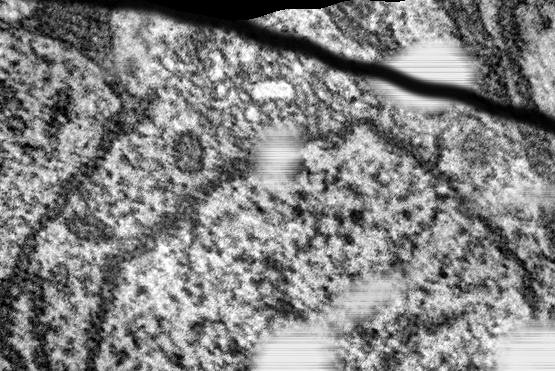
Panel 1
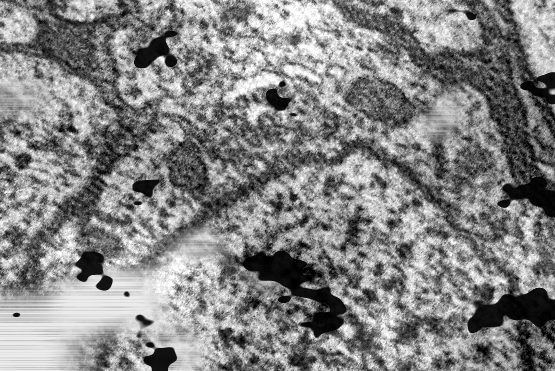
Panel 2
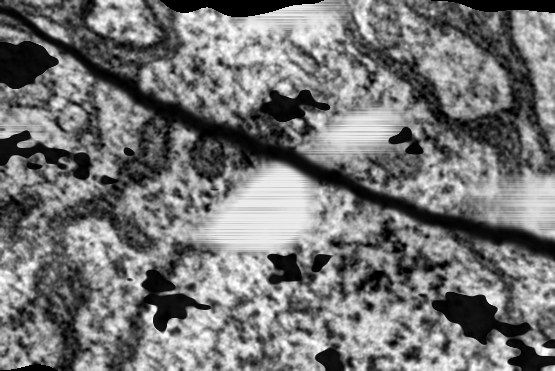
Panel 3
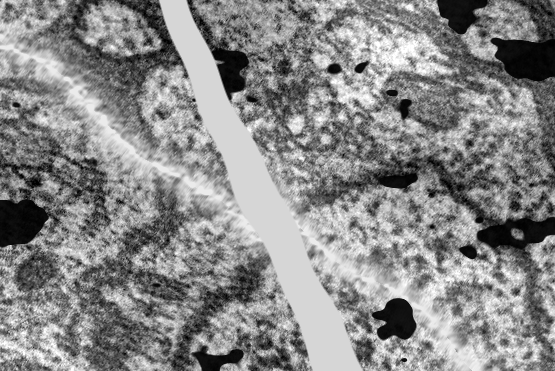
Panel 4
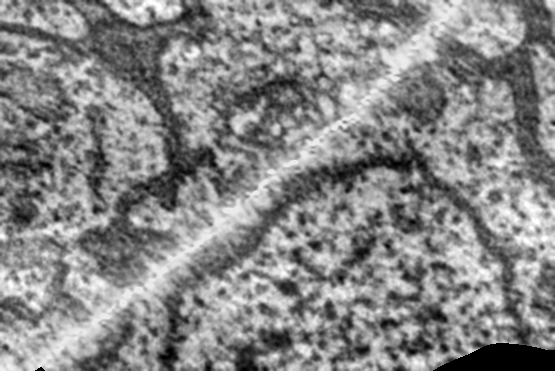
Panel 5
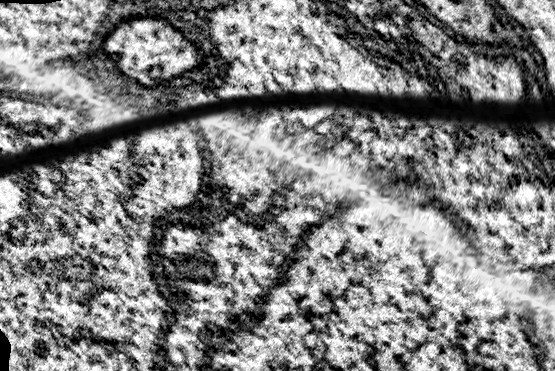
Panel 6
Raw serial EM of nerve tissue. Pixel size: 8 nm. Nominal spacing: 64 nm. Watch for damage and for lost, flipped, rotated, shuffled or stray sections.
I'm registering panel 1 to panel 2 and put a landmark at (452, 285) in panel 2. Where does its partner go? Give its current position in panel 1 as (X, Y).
(455, 274)

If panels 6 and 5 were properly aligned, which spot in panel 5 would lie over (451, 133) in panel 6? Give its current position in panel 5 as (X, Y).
(458, 147)

